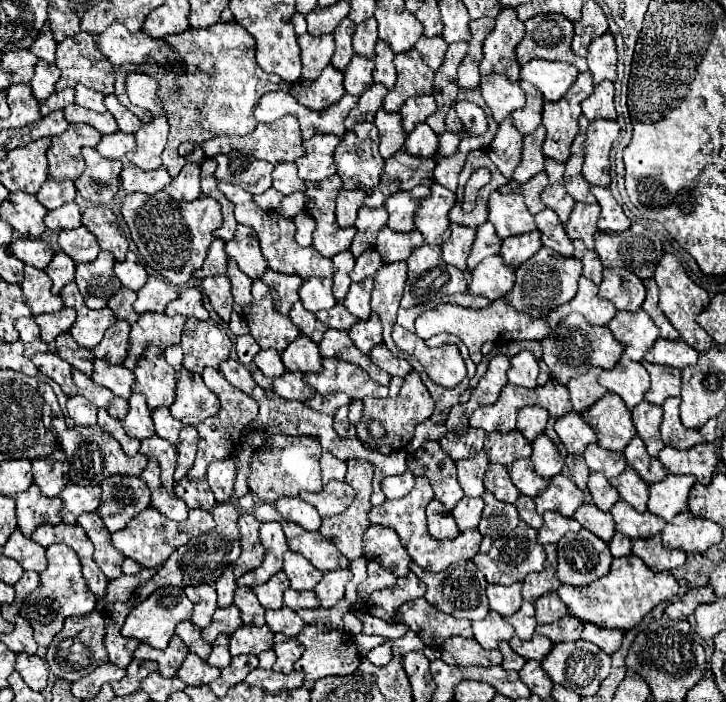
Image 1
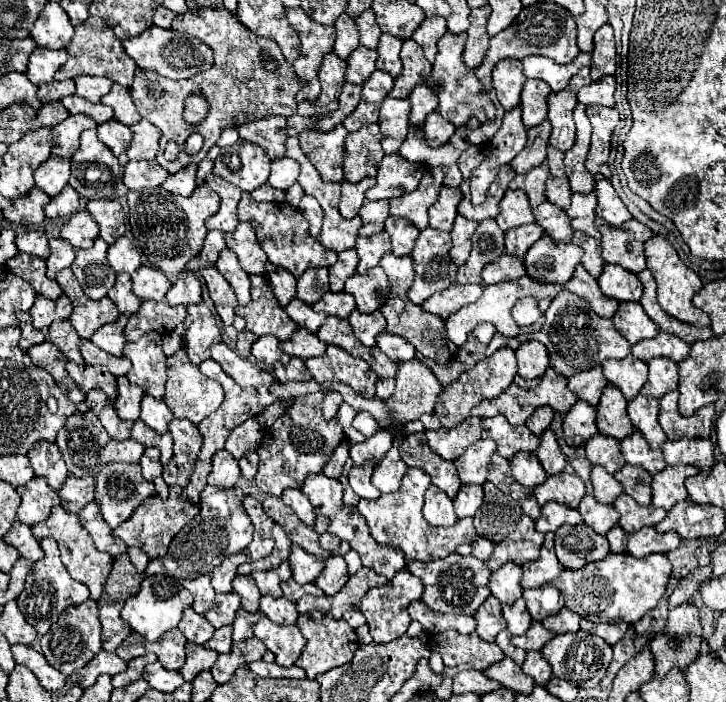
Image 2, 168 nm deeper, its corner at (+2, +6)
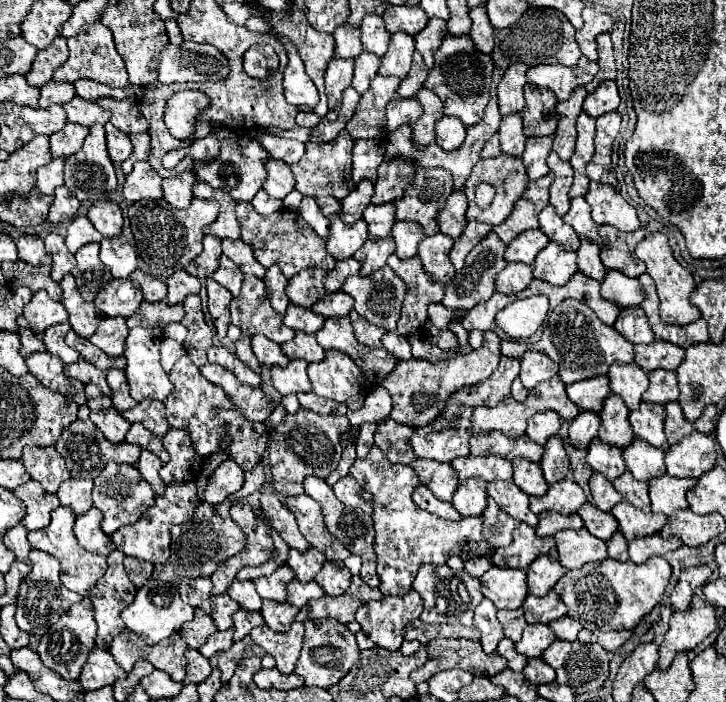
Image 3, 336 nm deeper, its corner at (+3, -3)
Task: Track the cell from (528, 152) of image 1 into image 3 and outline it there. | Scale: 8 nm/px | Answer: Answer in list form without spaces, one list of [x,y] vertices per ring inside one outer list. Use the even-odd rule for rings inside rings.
[[[553,134],[543,136],[543,138],[527,138],[527,148],[523,154],[523,164],[527,168],[527,178],[537,180],[549,172],[545,158],[551,152],[551,142]]]

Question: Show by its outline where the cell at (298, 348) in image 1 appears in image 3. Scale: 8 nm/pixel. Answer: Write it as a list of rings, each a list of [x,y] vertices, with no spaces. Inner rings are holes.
[[[297,332],[295,338],[289,344],[281,346],[283,354],[289,356],[289,360],[305,360],[305,362],[321,362],[325,350],[317,344],[315,334]]]

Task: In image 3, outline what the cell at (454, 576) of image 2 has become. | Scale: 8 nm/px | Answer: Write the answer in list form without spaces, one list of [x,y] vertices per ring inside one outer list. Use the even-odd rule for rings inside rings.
[[[425,564],[425,566],[421,566],[415,580],[413,580],[413,590],[417,590],[425,602],[425,610],[419,616],[425,624],[443,622],[443,624],[473,626],[473,612],[481,604],[481,600],[485,598],[481,594],[479,578],[471,576],[465,570],[451,570],[447,564],[443,564],[443,566]]]

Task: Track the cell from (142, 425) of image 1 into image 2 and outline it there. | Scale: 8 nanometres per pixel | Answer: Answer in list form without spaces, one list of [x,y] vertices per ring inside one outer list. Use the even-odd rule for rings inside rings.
[[[116,377],[116,387],[118,387],[118,399],[114,401],[114,405],[116,405],[118,417],[136,421],[140,415],[138,413],[140,411],[140,399],[142,399],[144,391],[136,385],[130,385],[130,381],[126,377]]]

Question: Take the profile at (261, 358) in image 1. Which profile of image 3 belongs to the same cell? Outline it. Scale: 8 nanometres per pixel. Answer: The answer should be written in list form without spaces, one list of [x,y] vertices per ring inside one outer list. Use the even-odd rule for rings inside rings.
[[[253,336],[251,346],[261,366],[285,366],[289,362],[289,358],[281,352],[281,346],[265,336]]]

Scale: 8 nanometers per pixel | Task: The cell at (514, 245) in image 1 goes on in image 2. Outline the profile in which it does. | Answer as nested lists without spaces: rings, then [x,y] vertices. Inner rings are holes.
[[[538,223],[510,229],[510,231],[506,231],[506,251],[508,251],[510,255],[524,257],[526,251],[528,251],[542,235],[544,235],[544,231],[542,231],[542,227],[540,227]]]

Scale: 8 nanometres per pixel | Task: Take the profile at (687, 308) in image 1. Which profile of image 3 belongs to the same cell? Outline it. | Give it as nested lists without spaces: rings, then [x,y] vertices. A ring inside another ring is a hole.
[[[655,232],[655,234],[649,234],[645,240],[641,240],[635,248],[635,254],[645,262],[647,266],[647,274],[653,278],[655,286],[657,286],[657,294],[659,294],[659,310],[661,310],[661,320],[665,324],[679,324],[679,326],[685,326],[685,324],[691,324],[695,320],[701,318],[701,312],[691,306],[689,302],[689,296],[691,292],[695,290],[695,280],[693,276],[673,258],[673,252],[671,252],[671,246],[667,242],[667,236],[661,234],[661,232]]]

